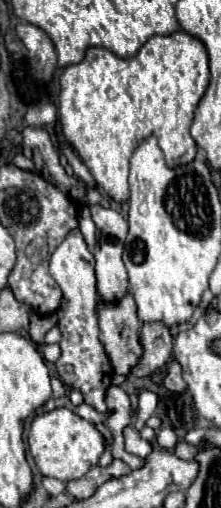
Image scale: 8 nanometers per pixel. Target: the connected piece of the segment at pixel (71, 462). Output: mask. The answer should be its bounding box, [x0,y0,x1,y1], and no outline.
[28,408,104,482]

